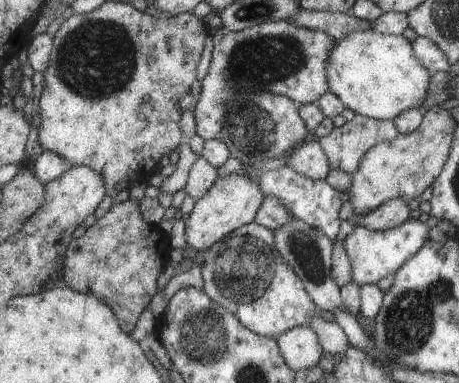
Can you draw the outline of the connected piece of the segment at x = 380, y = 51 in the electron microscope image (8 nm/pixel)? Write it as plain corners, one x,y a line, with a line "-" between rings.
370,30
357,31
335,40
326,63
328,91
353,111
375,120
393,120
410,108
422,109
431,73
424,69
413,52
411,43
402,34
379,34

